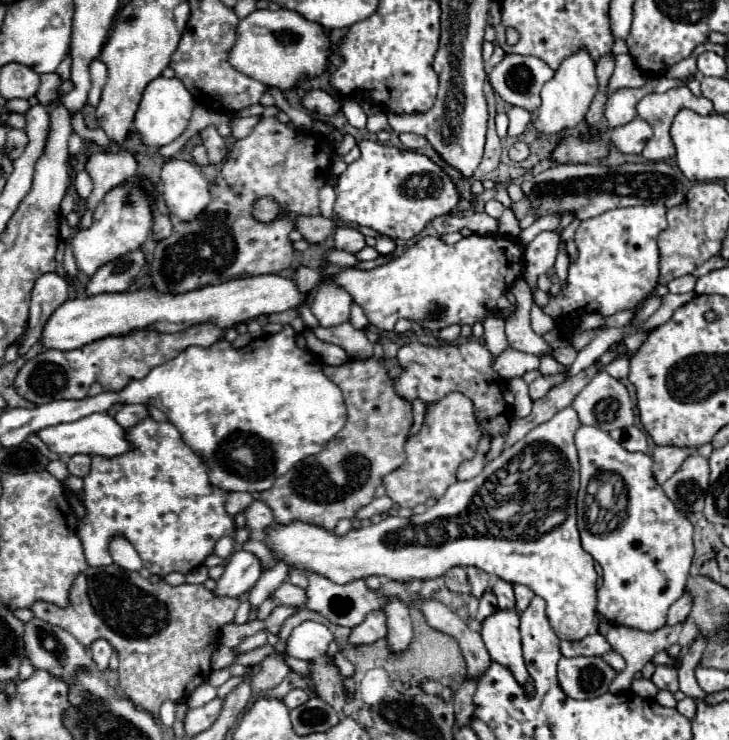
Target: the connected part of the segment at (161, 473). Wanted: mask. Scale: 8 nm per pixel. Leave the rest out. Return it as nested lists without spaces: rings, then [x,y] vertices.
[[[148,417],[136,427],[128,429],[128,441],[132,443],[130,453],[112,459],[92,457],[92,469],[84,477],[82,499],[86,505],[86,515],[78,523],[78,537],[82,539],[86,561],[90,567],[110,565],[108,541],[112,535],[124,535],[134,545],[150,573],[164,577],[172,571],[178,571],[186,575],[200,567],[208,555],[212,555],[220,537],[232,537],[236,533],[234,517],[226,515],[224,509],[228,493],[210,483],[206,463],[202,463],[202,459],[182,441],[172,423],[156,423]]]

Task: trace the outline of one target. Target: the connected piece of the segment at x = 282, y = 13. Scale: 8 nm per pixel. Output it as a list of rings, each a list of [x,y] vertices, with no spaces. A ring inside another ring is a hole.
[[[262,9],[254,11],[238,23],[236,45],[230,51],[230,63],[244,75],[264,83],[266,87],[276,87],[280,91],[290,91],[302,79],[320,77],[330,63],[330,37],[320,23],[310,23],[302,15],[290,9]]]

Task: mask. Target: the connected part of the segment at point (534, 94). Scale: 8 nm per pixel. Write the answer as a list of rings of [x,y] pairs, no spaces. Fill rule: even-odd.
[[[506,55],[492,69],[488,81],[506,103],[534,113],[540,107],[540,89],[552,77],[554,69],[538,57]]]

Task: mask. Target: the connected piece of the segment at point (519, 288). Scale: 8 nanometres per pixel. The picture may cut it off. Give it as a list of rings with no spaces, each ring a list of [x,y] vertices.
[[[516,281],[510,289],[516,297],[514,309],[504,317],[506,321],[506,337],[510,341],[510,347],[532,353],[532,355],[544,355],[552,352],[552,349],[544,343],[541,335],[532,331],[530,327],[530,309],[532,309],[532,295],[530,287],[524,281]]]

